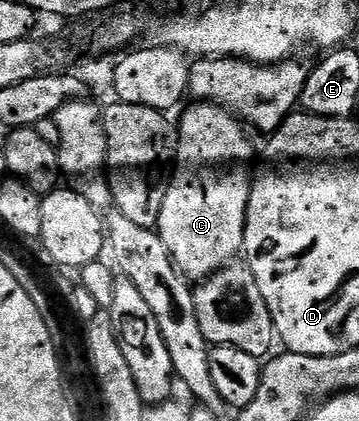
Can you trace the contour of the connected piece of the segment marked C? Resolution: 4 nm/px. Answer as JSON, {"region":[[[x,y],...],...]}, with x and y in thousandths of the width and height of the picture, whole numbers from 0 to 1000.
{"region":[[[540,242],[532,249],[510,271],[496,304],[490,295],[490,397],[479,409],[474,447],[457,470],[435,546],[457,584],[468,584],[468,603],[479,603],[496,644],[532,667],[560,670],[630,634],[660,610],[652,608],[660,599],[666,606],[677,596],[685,575],[685,501],[702,435],[696,378],[708,371],[708,352],[685,325],[688,306],[677,287],[638,257],[604,242]]]}

